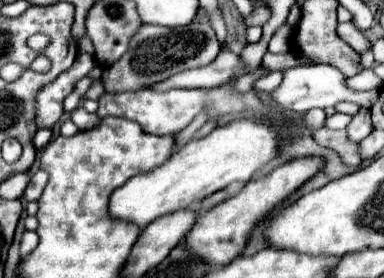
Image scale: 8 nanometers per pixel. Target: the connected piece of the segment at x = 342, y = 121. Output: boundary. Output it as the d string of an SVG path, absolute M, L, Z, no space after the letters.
M334 114L332 118L326 120L326 128L330 128L330 130L342 130L342 128L346 128L350 124L350 120L352 118L348 114Z

